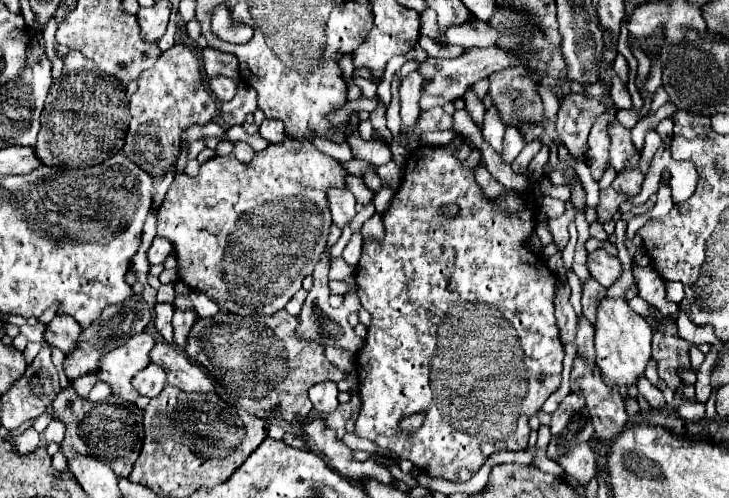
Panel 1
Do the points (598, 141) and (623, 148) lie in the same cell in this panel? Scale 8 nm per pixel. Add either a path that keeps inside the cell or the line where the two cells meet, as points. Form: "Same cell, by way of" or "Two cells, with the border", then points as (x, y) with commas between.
Two cells, with the border (609, 163), (610, 138), (607, 132), (607, 128), (609, 122), (611, 120), (614, 120), (615, 118)

